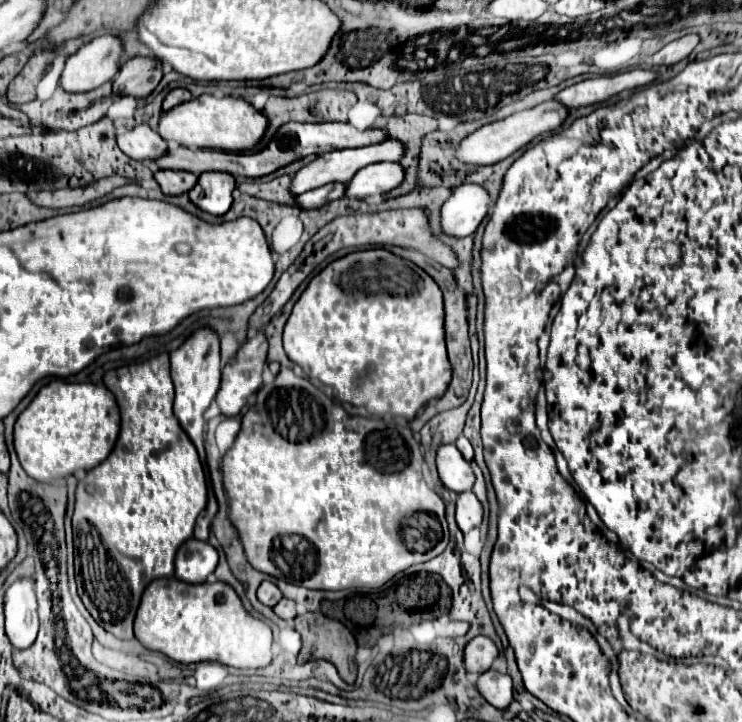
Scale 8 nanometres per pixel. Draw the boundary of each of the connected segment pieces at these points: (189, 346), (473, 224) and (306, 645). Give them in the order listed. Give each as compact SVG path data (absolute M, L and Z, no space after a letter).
M211 328L195 330L177 350L171 352L171 378L175 384L175 416L179 418L183 430L189 434L191 442L195 444L201 460L205 460L203 450L203 412L213 402L219 378L221 378L221 364L219 364L219 334Z
M461 184L443 204L441 226L451 236L469 236L489 212L489 192L479 184Z
M305 612L305 614L299 614L295 618L295 630L301 634L303 638L303 648L301 648L301 654L299 654L299 662L309 662L309 660L317 660L317 658L325 658L329 660L331 664L335 664L339 676L347 682L347 684L353 684L355 682L355 676L357 676L357 666L353 662L355 658L355 650L357 650L357 644L355 644L355 638L353 634L337 620L331 620L331 618L325 618L323 614L313 614L313 612Z

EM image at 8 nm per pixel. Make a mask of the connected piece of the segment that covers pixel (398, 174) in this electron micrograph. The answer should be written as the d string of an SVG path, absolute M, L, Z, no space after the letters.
M377 162L361 168L347 184L345 196L363 198L371 194L387 194L405 180L405 170L399 162Z

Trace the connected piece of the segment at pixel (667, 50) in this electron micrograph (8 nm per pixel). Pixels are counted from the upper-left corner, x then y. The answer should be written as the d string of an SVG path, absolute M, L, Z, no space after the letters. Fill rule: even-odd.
M687 34L679 40L673 40L669 42L667 46L663 46L659 52L653 54L653 64L655 66L671 66L671 64L677 64L681 60L685 60L693 48L699 44L699 36L697 34Z

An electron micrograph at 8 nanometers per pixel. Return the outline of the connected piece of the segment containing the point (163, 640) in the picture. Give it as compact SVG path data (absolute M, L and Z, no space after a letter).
M177 578L151 580L135 616L135 636L145 648L163 652L181 664L213 660L233 668L263 668L271 662L271 628L263 620L253 618L225 582L185 584Z

